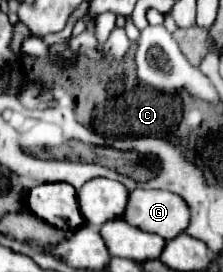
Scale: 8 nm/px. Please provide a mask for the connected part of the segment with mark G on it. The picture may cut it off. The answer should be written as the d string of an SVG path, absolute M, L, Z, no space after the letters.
M133 189L129 191L123 221L133 227L141 227L147 233L171 239L183 233L189 225L189 207L179 195L169 191Z

